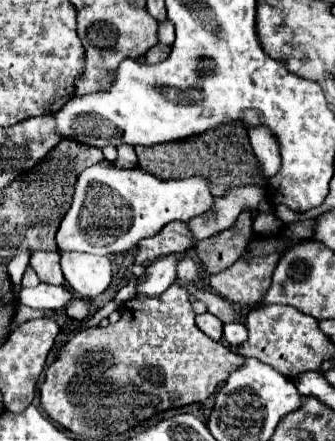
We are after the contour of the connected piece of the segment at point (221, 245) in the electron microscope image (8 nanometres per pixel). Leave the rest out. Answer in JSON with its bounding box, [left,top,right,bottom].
[195,210,253,274]

